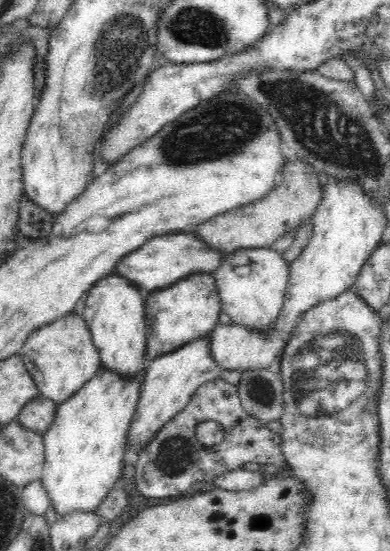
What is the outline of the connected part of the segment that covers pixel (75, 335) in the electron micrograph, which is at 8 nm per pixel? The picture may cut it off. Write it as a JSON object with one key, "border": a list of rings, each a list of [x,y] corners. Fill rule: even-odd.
{"border":[[[72,313],[36,329],[25,340],[19,356],[37,386],[39,395],[57,405],[75,395],[78,389],[92,380],[101,369],[99,354],[93,346],[89,326],[82,316]]]}

